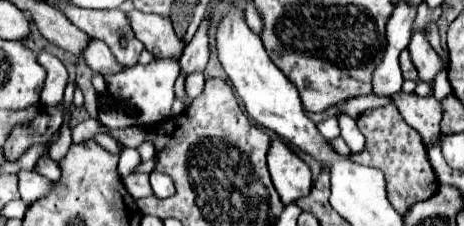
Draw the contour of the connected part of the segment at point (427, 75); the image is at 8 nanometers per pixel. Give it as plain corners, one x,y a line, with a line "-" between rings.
419,30
413,34
411,42
409,42
409,52
411,52
411,60
419,72
419,80
425,82
433,82
435,74
445,66
443,60
435,54
435,50
431,48
431,44
427,40
419,40

